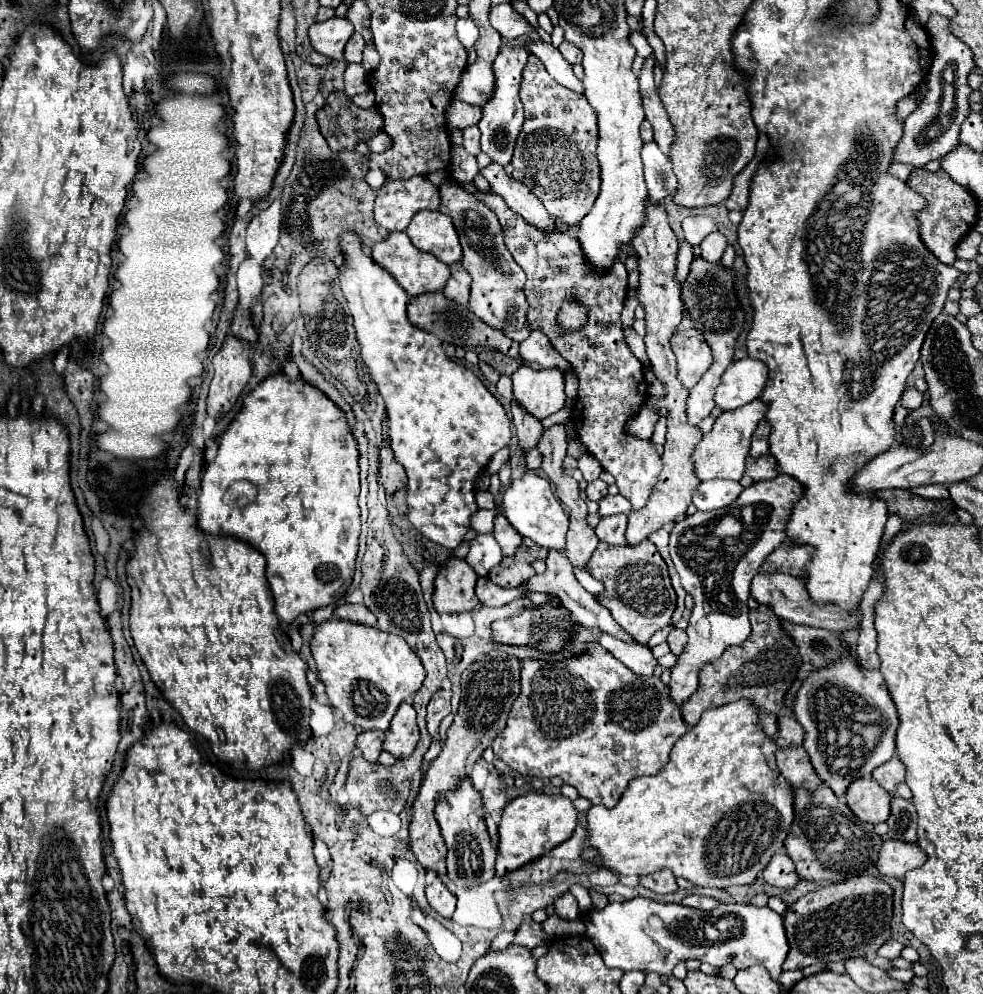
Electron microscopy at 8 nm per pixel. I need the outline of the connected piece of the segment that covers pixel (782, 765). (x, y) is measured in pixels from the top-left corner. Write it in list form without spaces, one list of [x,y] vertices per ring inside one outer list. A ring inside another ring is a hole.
[[[786,747],[776,753],[778,769],[784,775],[786,781],[790,781],[794,787],[816,791],[824,781],[816,775],[814,767],[810,765],[810,757],[804,747]]]

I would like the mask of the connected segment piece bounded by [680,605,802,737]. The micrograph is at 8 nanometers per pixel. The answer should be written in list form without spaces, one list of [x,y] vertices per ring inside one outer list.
[[[760,605],[748,613],[752,633],[742,645],[728,647],[714,663],[706,663],[698,673],[698,689],[688,703],[680,707],[688,725],[696,725],[706,709],[720,707],[738,699],[752,699],[760,707],[760,721],[768,737],[778,737],[778,713],[784,705],[784,695],[796,679],[796,671],[802,665],[800,653],[792,637],[784,631],[782,619],[772,613],[770,607]]]

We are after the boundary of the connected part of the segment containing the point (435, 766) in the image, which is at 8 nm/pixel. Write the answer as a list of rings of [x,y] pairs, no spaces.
[[[506,657],[502,661],[478,661],[470,665],[462,673],[462,699],[458,713],[446,733],[440,755],[428,765],[418,795],[412,803],[412,821],[410,821],[410,849],[416,859],[428,867],[436,869],[442,877],[446,875],[446,847],[440,835],[438,821],[434,817],[434,807],[438,797],[448,791],[454,791],[462,779],[470,779],[474,763],[482,757],[482,753],[492,745],[494,737],[506,727],[506,719],[510,707],[520,693],[520,667],[522,663],[514,657]]]

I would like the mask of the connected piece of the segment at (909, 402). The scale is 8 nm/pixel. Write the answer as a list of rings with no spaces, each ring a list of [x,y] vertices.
[[[915,386],[908,387],[907,390],[905,389],[901,398],[902,405],[912,411],[918,409],[923,401],[923,394]]]

